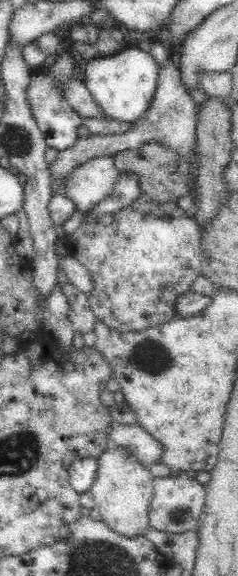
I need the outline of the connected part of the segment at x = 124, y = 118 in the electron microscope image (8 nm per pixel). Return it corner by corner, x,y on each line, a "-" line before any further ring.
120,48
113,55
89,59
85,68
87,89
107,116
116,121
134,123
142,118
154,98
160,65
144,49

